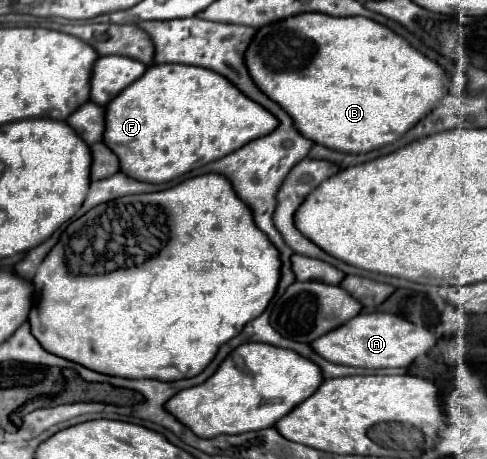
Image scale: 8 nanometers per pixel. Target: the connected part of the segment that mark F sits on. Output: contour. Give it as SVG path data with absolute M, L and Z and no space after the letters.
M149 66L147 74L107 104L105 144L121 160L121 172L141 182L165 184L219 160L247 142L271 134L279 120L235 90L227 78L199 66Z

